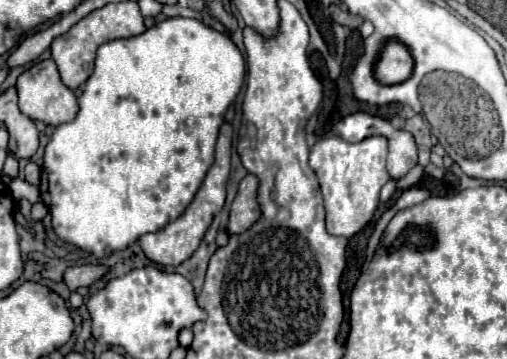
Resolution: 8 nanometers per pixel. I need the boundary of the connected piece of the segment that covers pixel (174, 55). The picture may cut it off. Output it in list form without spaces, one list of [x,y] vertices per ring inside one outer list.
[[[172,17],[172,19],[166,19],[166,21],[150,27],[146,33],[136,35],[132,39],[124,39],[124,41],[114,39],[114,41],[104,43],[98,49],[94,71],[92,71],[90,79],[86,81],[84,91],[80,95],[80,111],[78,111],[76,119],[70,123],[58,125],[48,141],[46,149],[44,149],[42,181],[40,183],[44,183],[46,187],[42,189],[42,201],[46,203],[46,207],[52,215],[54,233],[62,241],[66,241],[82,251],[88,251],[96,259],[104,259],[106,255],[110,255],[114,251],[128,249],[142,235],[156,233],[156,231],[164,229],[170,221],[178,219],[186,211],[186,207],[192,203],[208,167],[214,163],[214,145],[216,145],[218,129],[224,121],[224,113],[228,111],[228,107],[234,103],[238,91],[242,89],[244,73],[246,73],[244,59],[242,59],[238,47],[230,41],[230,37],[206,27],[202,21],[196,21],[196,19]]]

